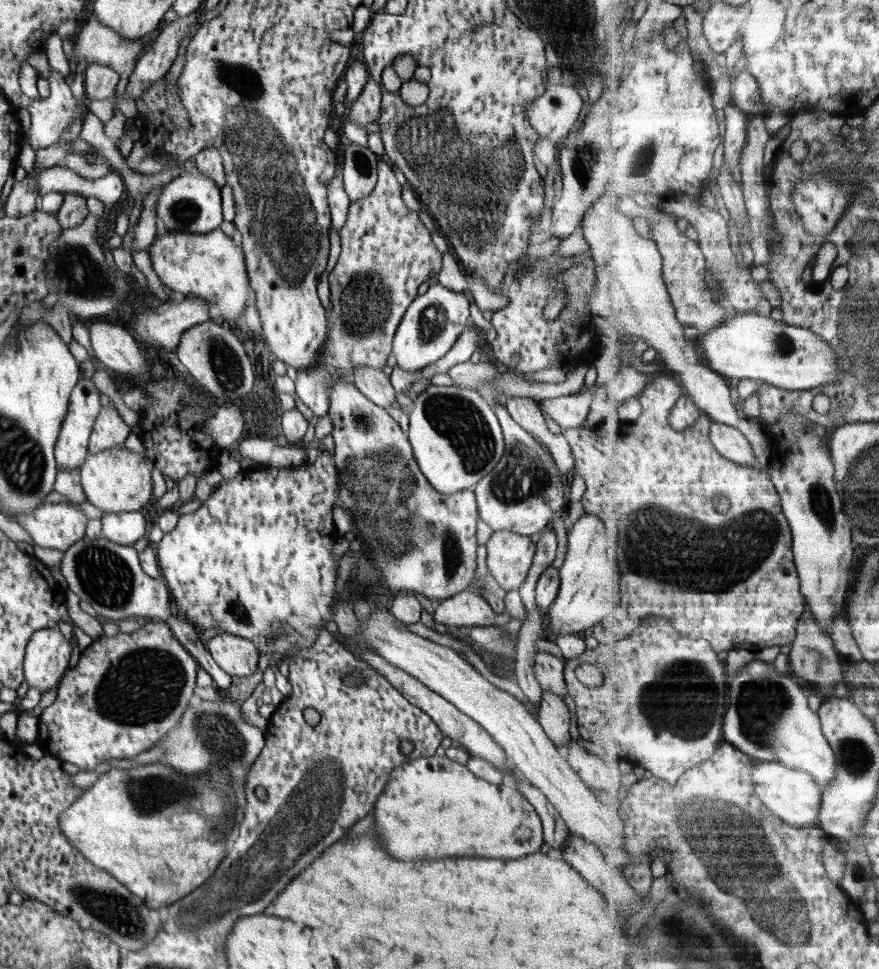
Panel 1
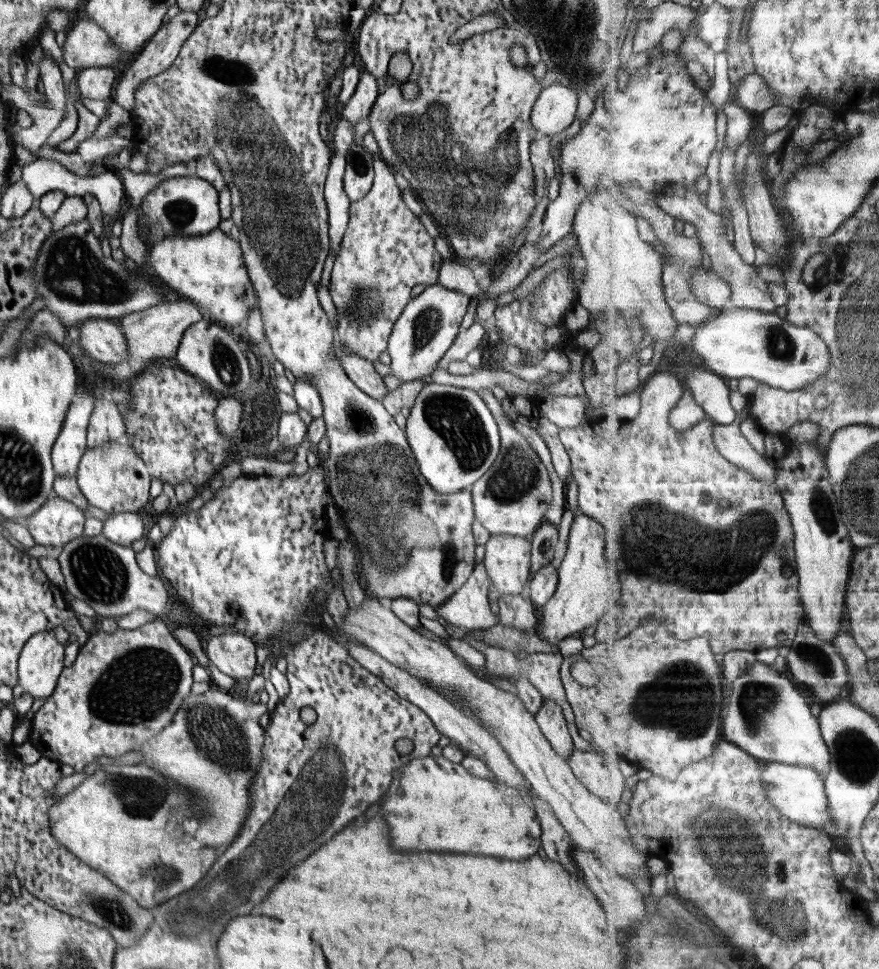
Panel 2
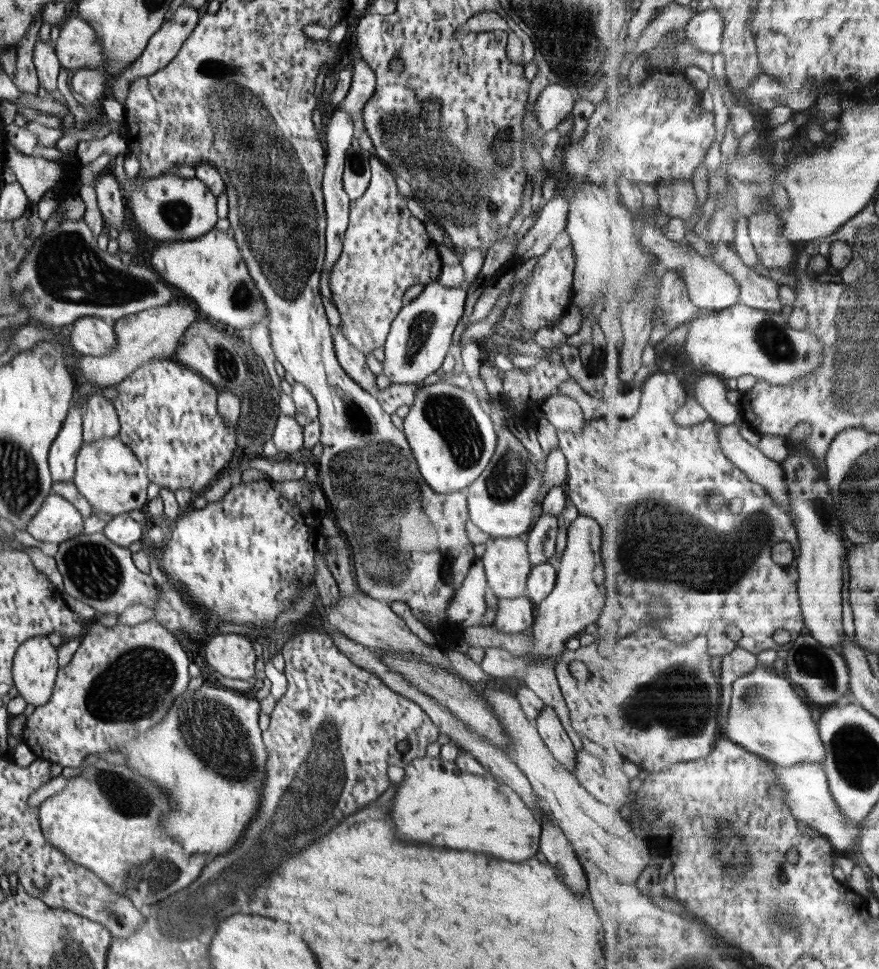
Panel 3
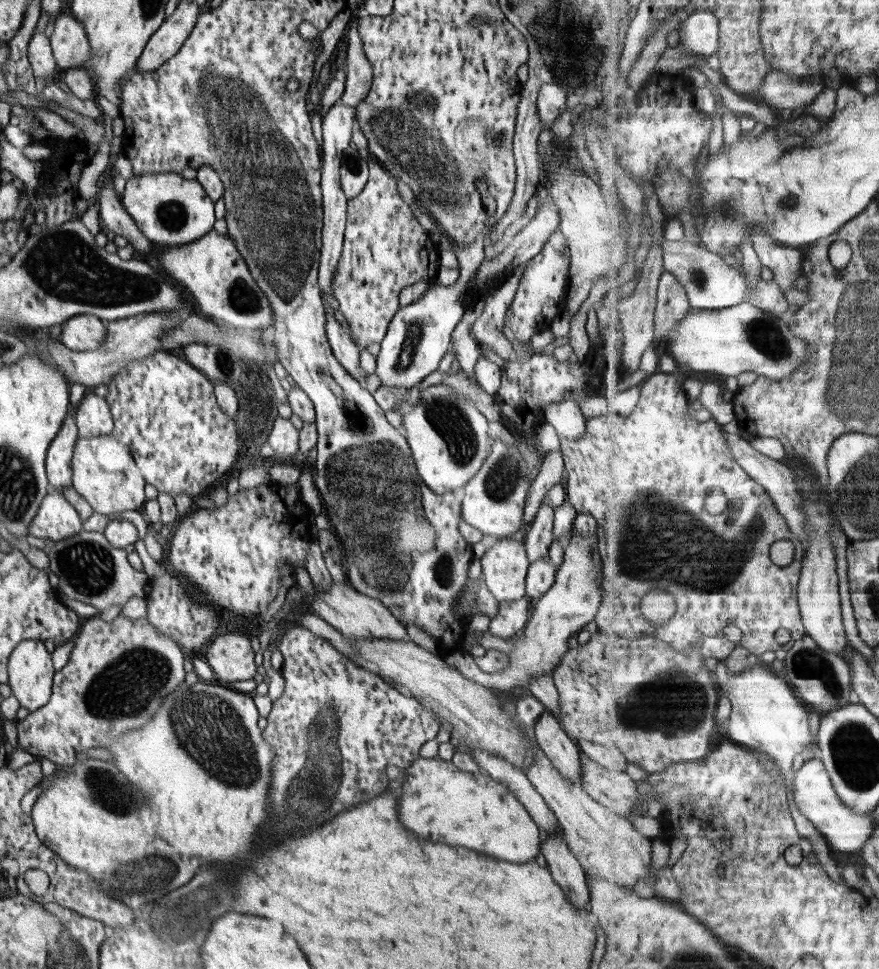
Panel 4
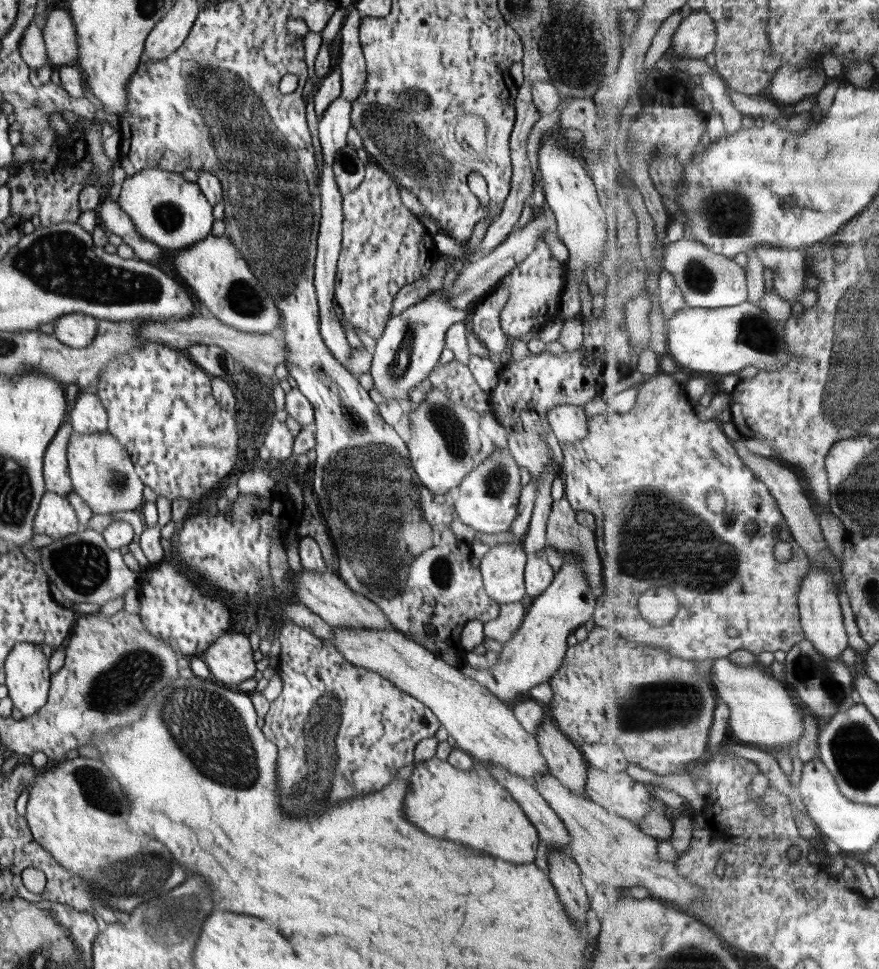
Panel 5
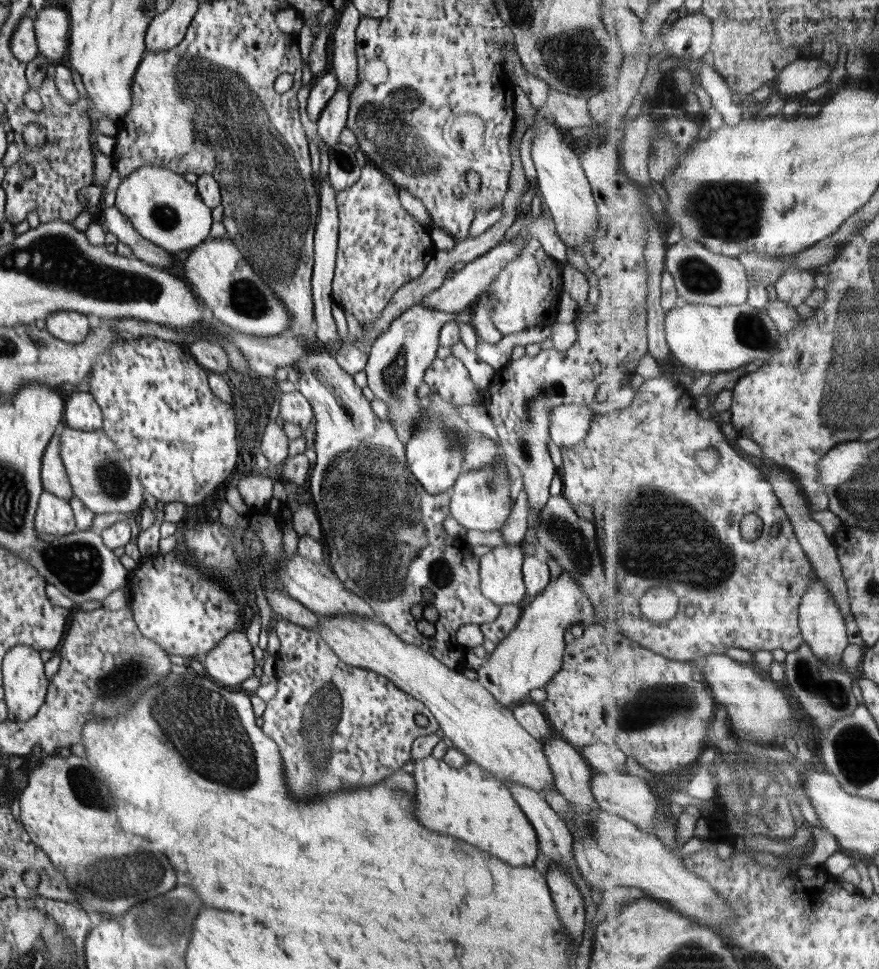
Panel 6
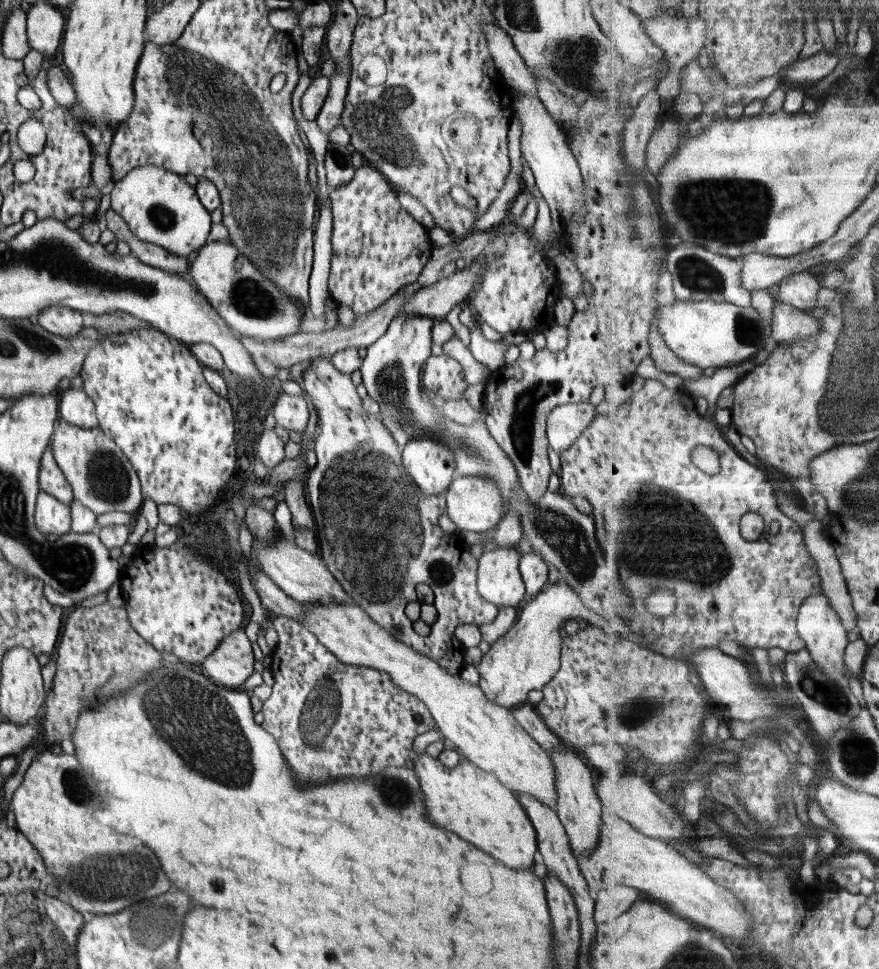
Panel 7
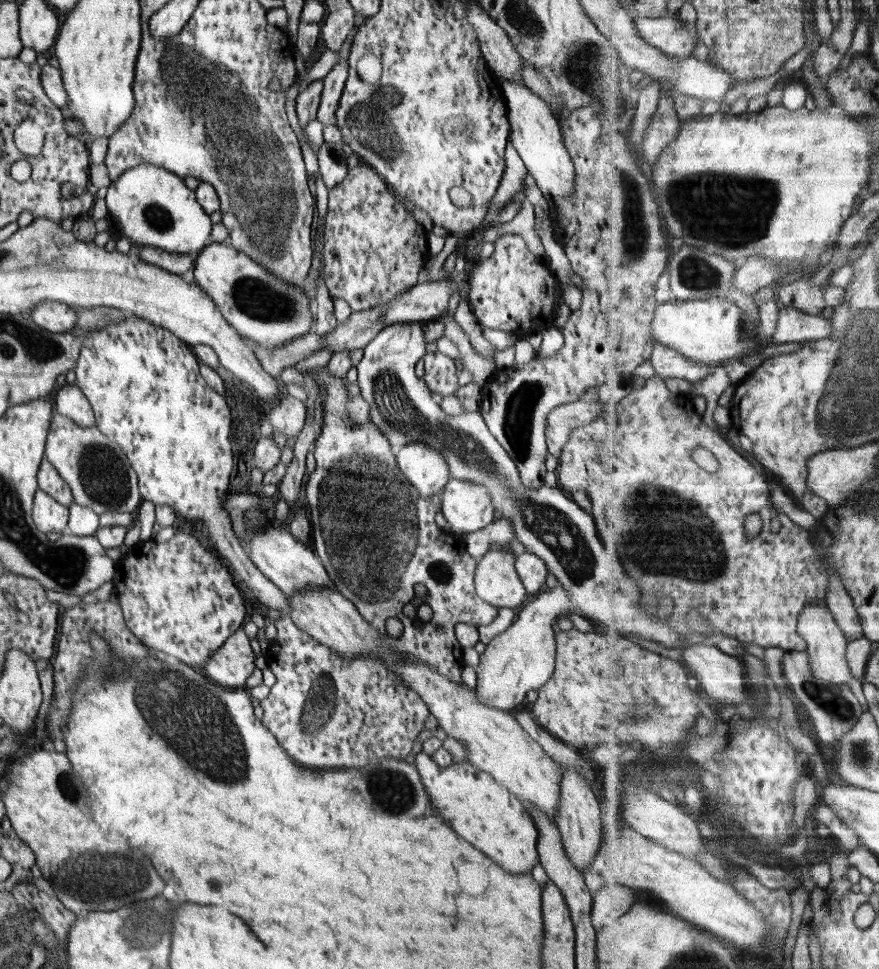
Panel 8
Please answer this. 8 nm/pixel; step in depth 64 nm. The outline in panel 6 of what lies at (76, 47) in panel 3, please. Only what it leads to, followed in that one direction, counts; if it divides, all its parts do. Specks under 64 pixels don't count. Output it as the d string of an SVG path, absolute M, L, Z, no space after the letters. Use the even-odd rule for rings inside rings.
M42 8L33 20L35 42L40 54L44 55L51 65L67 57L69 16L66 9Z

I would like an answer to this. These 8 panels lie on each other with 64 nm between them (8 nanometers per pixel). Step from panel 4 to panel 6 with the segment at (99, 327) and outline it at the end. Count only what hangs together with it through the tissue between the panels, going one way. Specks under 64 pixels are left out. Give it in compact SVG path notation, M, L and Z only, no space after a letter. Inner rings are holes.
M54 311L45 321L49 333L67 343L82 342L91 329L87 315L76 311Z

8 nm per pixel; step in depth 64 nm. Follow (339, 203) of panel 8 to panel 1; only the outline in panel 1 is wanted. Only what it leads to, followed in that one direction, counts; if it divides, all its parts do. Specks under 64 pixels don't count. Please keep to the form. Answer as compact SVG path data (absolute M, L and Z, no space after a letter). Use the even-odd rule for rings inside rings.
M381 157L378 161L378 180L376 181L376 186L372 189L372 192L360 200L351 201L348 216L346 218L346 224L342 227L342 230L339 232L340 242L341 242L341 252L338 258L338 262L335 268L329 274L329 288L330 288L330 301L332 303L329 310L330 315L332 316L332 326L328 330L328 340L326 344L322 346L322 353L320 358L316 360L316 366L312 368L306 368L306 370L298 370L297 377L295 380L296 394L298 398L314 412L318 417L327 416L328 407L330 407L330 396L328 396L328 389L330 385L334 385L336 381L340 379L346 379L350 383L354 384L354 374L352 374L352 369L354 365L364 365L364 367L372 367L382 370L382 368L387 364L387 358L389 354L392 354L392 339L394 339L394 333L396 333L396 327L400 323L400 319L404 317L406 309L410 306L410 303L418 296L418 286L426 280L430 280L432 276L436 276L440 273L441 265L443 261L443 254L436 249L434 242L432 241L431 232L424 226L424 224L418 219L418 212L412 211L406 207L402 201L402 190L401 185L396 180L392 165Z

